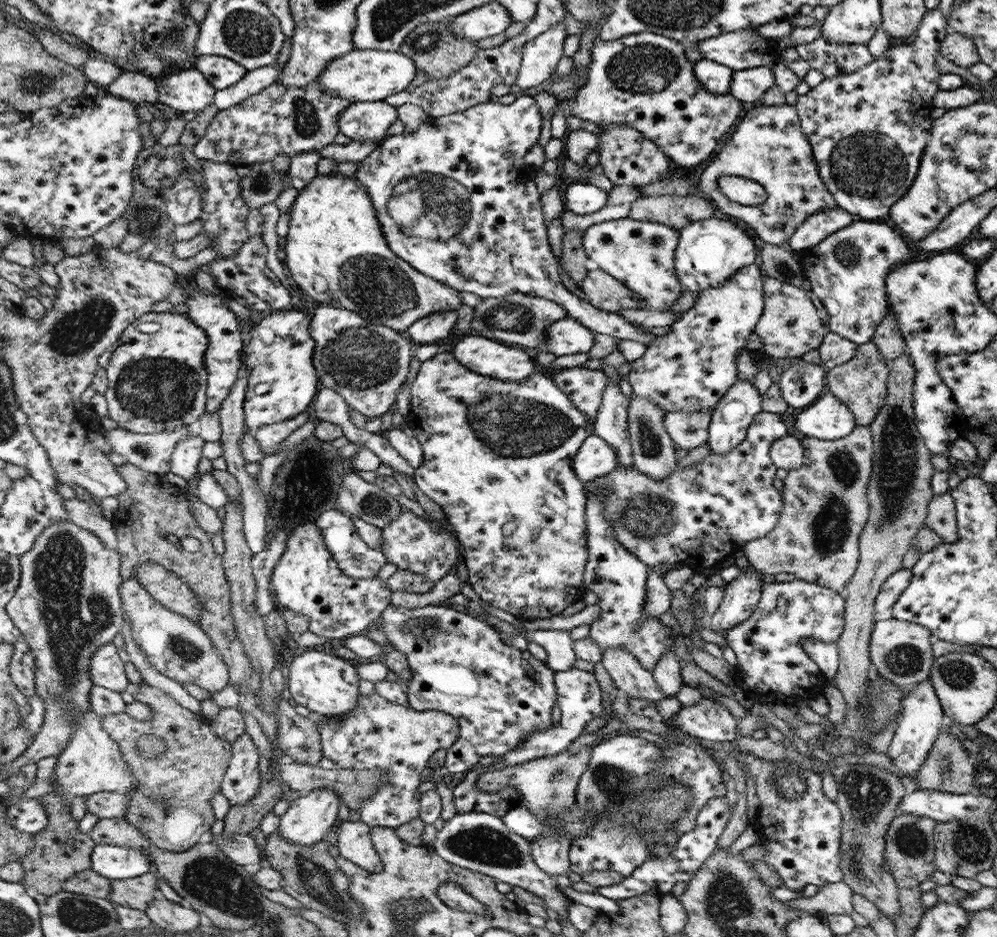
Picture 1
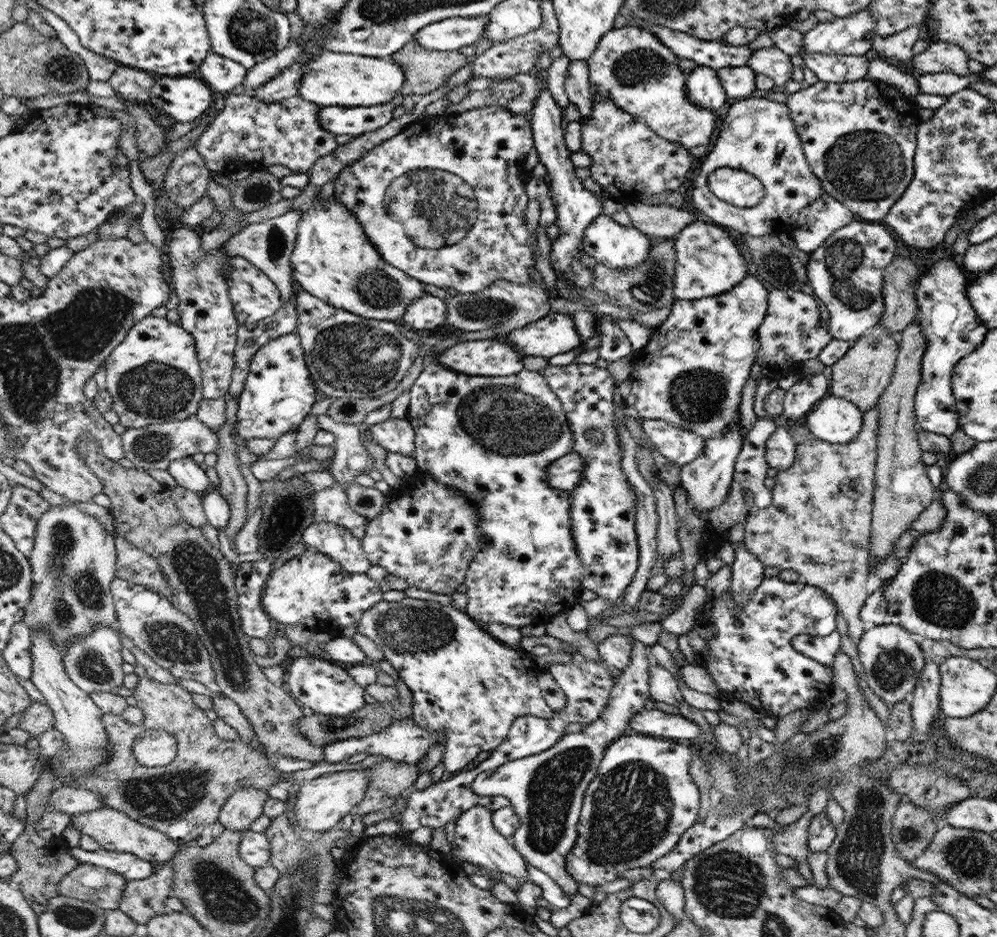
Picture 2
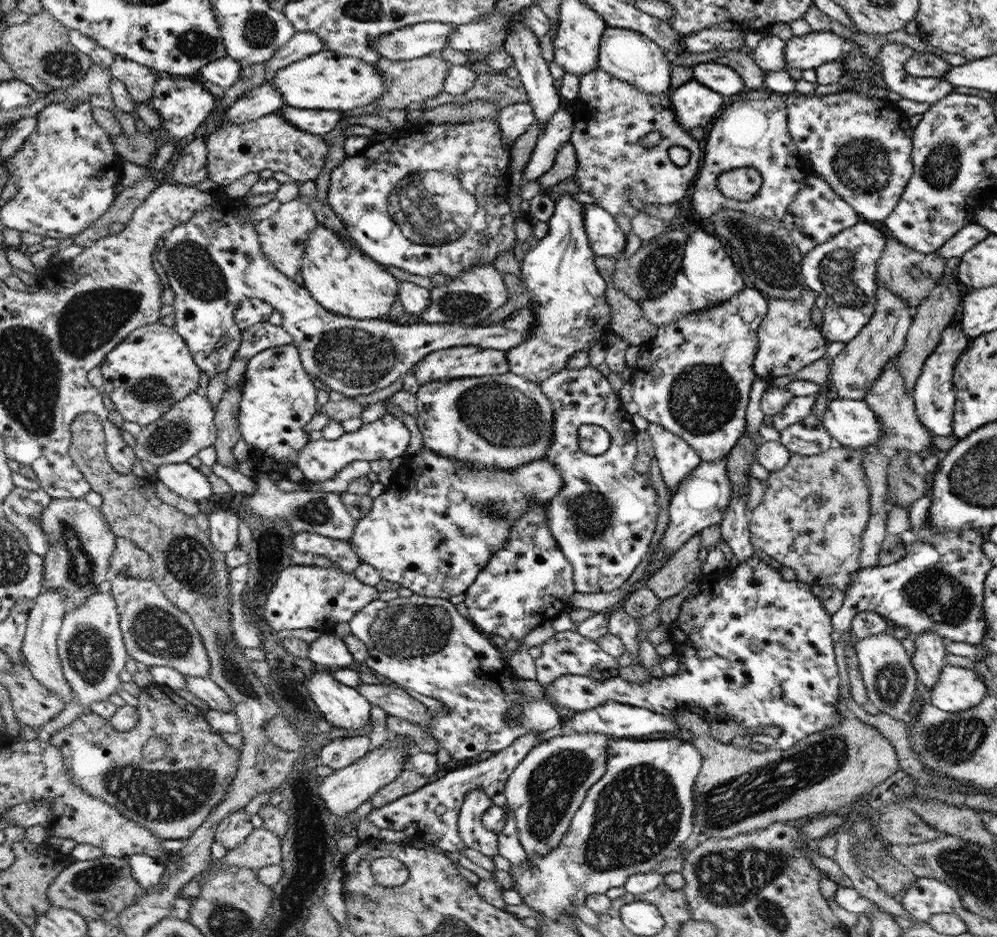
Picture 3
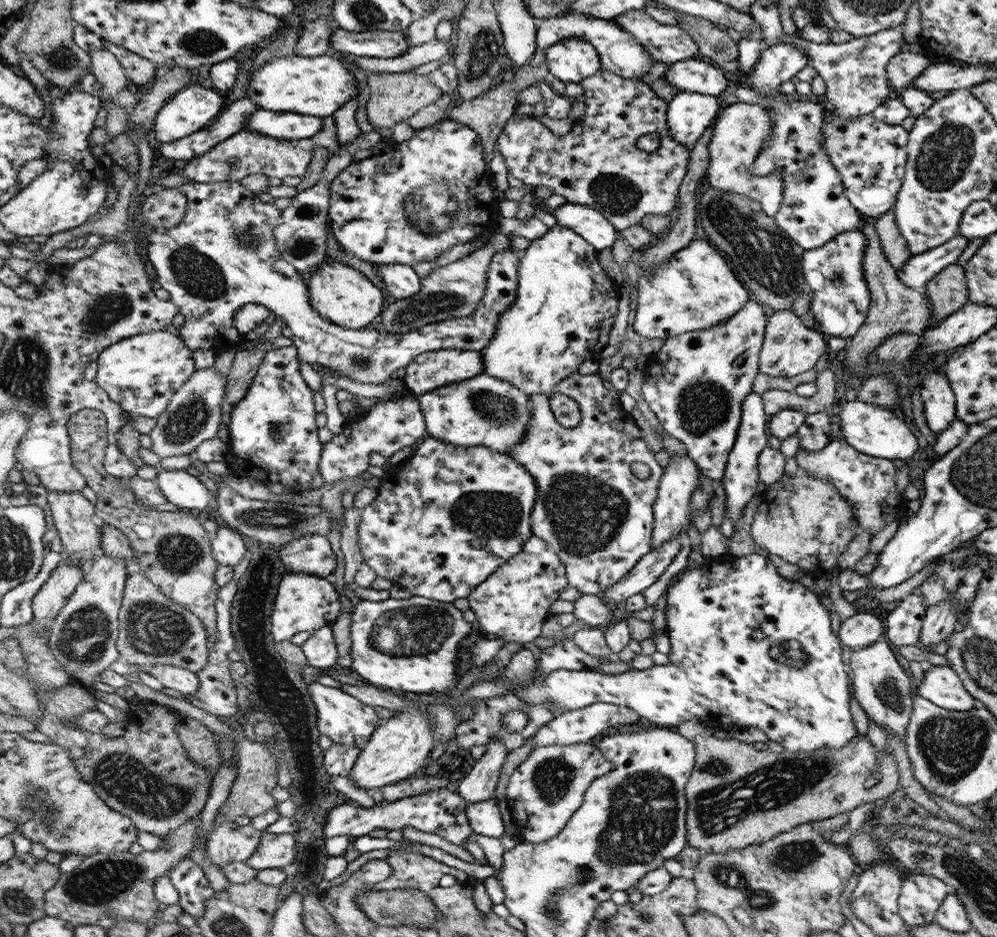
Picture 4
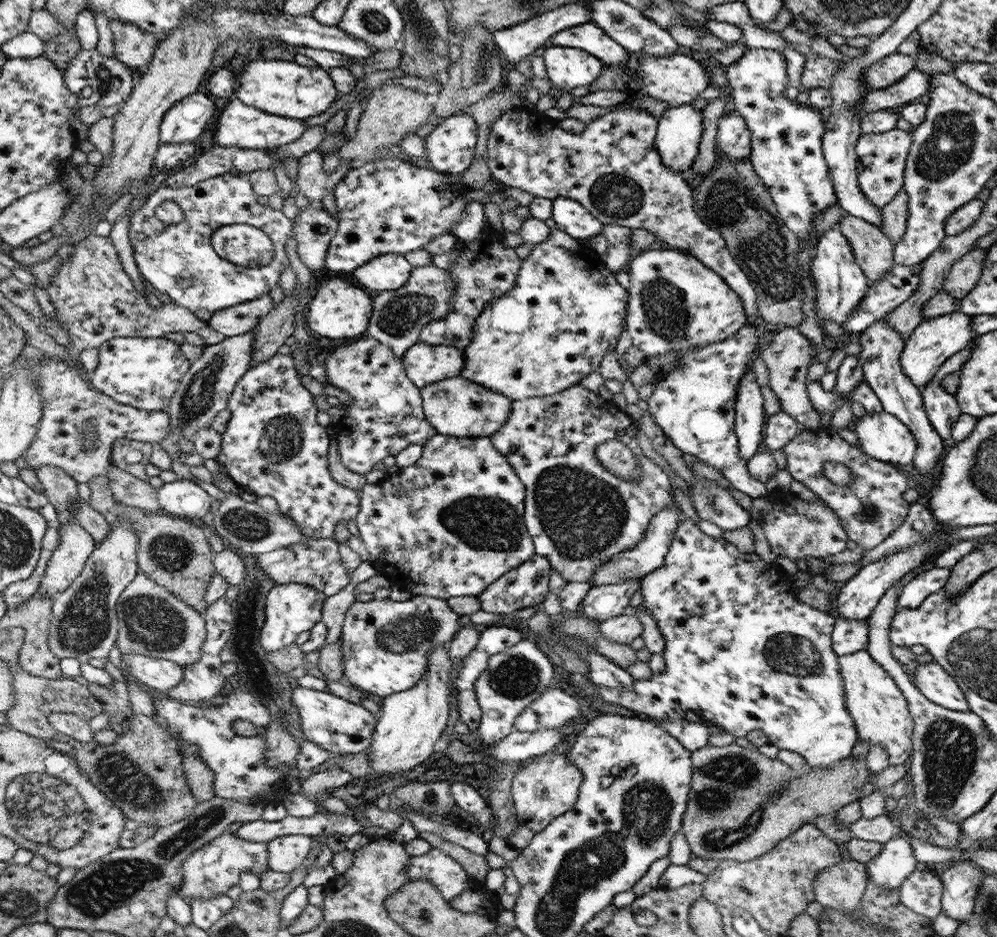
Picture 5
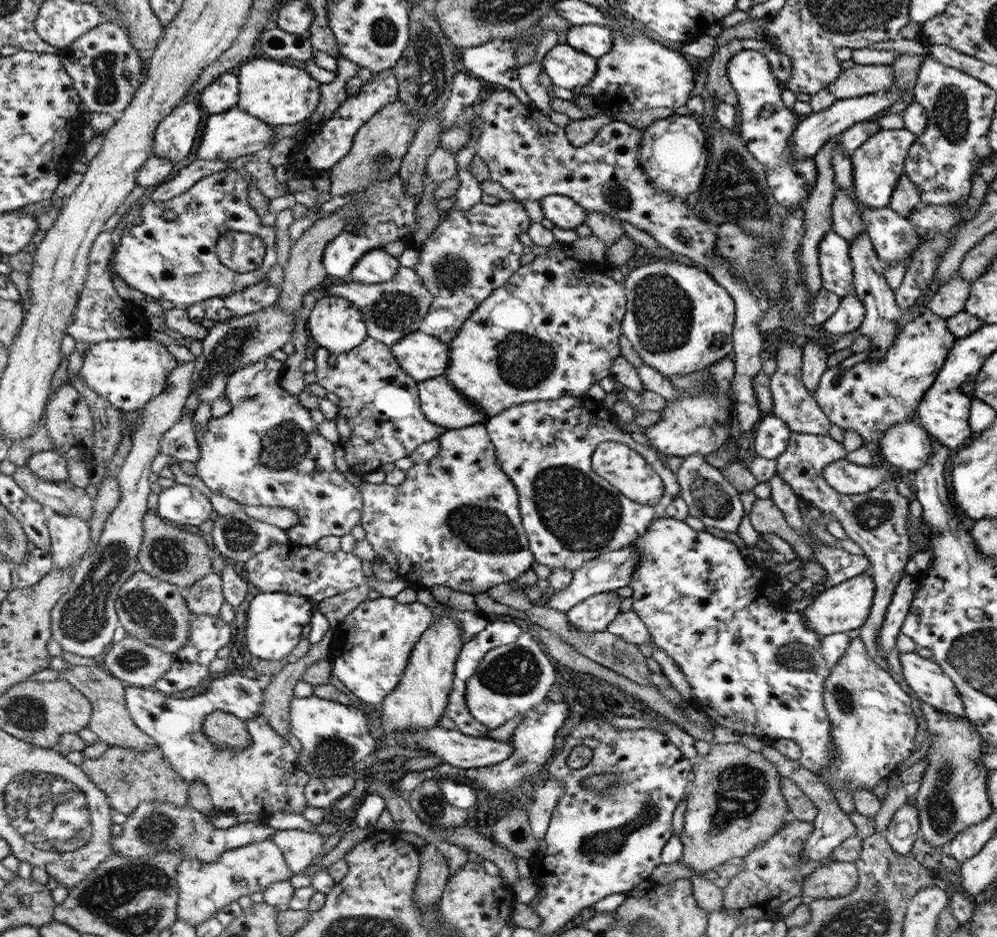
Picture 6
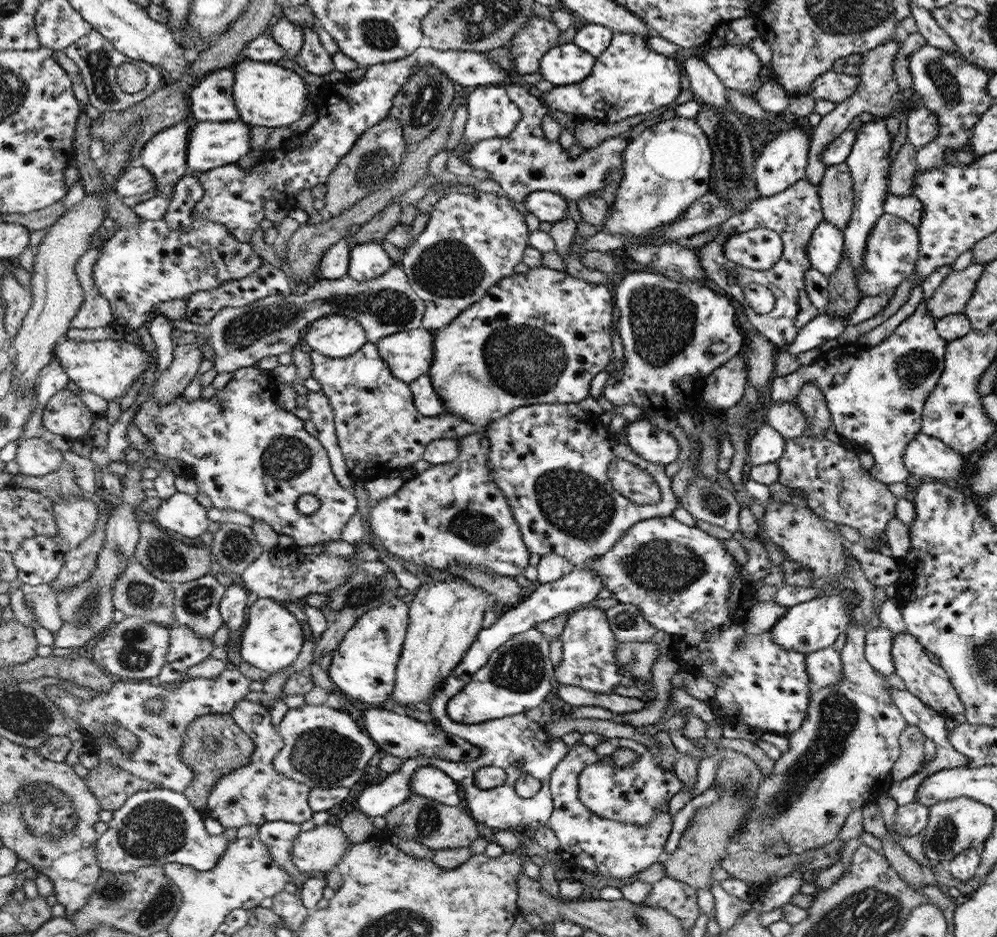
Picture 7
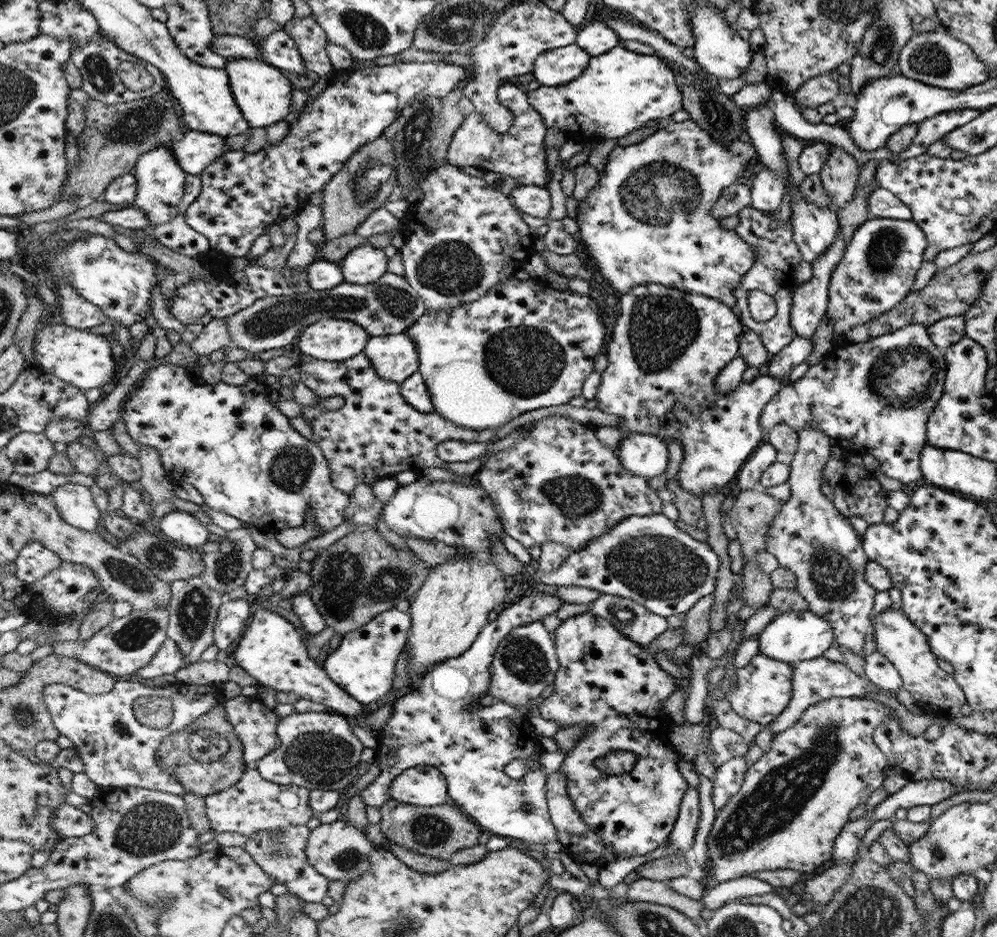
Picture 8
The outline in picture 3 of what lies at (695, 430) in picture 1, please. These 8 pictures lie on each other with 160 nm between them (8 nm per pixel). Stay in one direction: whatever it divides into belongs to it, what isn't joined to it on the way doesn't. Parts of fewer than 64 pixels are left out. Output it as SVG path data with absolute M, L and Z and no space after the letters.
M649 423L646 430L654 442L663 480L673 496L679 485L699 467L701 457L683 437L663 425Z

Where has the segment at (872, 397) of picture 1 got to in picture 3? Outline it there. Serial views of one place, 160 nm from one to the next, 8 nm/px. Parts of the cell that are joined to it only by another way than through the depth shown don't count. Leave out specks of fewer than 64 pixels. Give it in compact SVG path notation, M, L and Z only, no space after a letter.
M878 281L877 285L875 311L871 319L864 325L860 333L846 343L844 351L829 360L831 371L828 386L836 391L839 398L863 400L864 395L870 390L872 383L883 373L891 358L896 358L905 346L907 332L914 317L914 308L908 306L903 298L900 298L895 292L892 292L884 283Z

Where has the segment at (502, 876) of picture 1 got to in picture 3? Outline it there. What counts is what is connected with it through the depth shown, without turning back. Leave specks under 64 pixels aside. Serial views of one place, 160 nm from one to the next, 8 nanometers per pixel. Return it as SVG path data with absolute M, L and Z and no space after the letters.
M479 788L466 794L458 821L460 838L466 848L474 848L493 858L498 854L498 835L483 825L483 814L493 805L493 800Z

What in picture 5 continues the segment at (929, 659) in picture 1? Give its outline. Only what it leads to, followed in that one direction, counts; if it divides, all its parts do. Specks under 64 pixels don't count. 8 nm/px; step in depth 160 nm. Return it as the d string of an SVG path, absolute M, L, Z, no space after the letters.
M867 650L838 657L838 661L840 675L844 679L845 705L855 724L857 737L870 747L882 746L888 752L890 765L904 765L912 753L915 724L903 693L894 679L872 659Z

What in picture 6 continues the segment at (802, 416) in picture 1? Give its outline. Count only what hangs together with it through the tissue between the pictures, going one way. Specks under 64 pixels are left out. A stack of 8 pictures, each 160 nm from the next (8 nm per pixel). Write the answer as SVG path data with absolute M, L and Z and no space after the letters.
M905 420L885 429L878 448L879 456L899 470L915 471L933 455L933 440L922 425Z

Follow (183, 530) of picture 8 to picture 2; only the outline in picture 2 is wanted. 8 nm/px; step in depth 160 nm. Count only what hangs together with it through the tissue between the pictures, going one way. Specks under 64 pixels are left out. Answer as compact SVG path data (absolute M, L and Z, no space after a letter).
M190 456L175 460L167 468L167 471L178 483L178 486L192 492L198 492L200 494L204 490L208 490L208 486L212 486L206 475L206 471Z

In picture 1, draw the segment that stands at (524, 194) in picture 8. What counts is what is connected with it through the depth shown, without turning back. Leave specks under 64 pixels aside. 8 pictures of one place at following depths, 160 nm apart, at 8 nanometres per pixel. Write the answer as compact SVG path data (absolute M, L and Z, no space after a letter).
M622 218L589 226L583 232L583 247L600 270L636 293L648 310L666 311L680 298L682 282L675 265L679 229L650 220Z

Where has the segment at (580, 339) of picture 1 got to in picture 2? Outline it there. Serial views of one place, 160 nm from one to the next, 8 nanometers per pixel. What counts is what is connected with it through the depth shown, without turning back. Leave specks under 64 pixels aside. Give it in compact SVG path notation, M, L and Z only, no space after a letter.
M552 313L506 335L502 342L511 344L524 354L549 359L582 345L572 319L573 315L569 313Z

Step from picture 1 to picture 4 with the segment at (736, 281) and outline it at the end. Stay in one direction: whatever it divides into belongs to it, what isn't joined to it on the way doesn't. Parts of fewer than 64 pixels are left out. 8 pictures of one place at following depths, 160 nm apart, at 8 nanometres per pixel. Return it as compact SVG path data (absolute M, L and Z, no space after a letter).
M750 298L731 319L718 326L666 338L665 345L647 362L642 384L647 406L654 412L663 430L685 444L687 456L698 464L700 474L708 478L722 479L726 474L727 460L734 450L742 424L744 400L752 392L752 382L758 376L759 352L766 326L764 308Z

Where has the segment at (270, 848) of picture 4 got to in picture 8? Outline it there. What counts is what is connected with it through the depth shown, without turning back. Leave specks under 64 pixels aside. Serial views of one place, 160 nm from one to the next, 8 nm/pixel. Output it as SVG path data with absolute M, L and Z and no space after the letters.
M337 819L330 824L321 824L310 831L305 853L308 862L322 876L330 880L342 880L342 882L350 883L369 871L371 867L369 856L375 849L376 846L366 838L364 832L356 829L355 825L348 821Z

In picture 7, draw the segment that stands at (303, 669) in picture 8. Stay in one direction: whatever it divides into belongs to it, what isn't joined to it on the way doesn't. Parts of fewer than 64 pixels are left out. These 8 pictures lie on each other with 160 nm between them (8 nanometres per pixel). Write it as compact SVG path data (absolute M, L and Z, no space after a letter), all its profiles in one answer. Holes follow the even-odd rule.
M252 598L239 646L243 661L270 675L275 675L280 670L292 666L292 662L298 658L298 652L302 648L302 640L305 640L304 632L296 616L292 616L274 599ZM360 703L357 704L357 708L362 712L361 720L364 728L368 728L371 739L380 746L384 754L388 753L402 760L424 756L424 758L436 758L454 763L474 762L482 756L482 749L466 742L464 738L440 730L435 723L424 723L388 709L369 709Z

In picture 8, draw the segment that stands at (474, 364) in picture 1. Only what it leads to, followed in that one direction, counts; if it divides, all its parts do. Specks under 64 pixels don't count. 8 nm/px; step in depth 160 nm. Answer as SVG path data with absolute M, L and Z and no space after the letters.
M406 332L370 337L366 355L384 380L401 383L420 368L418 344Z

